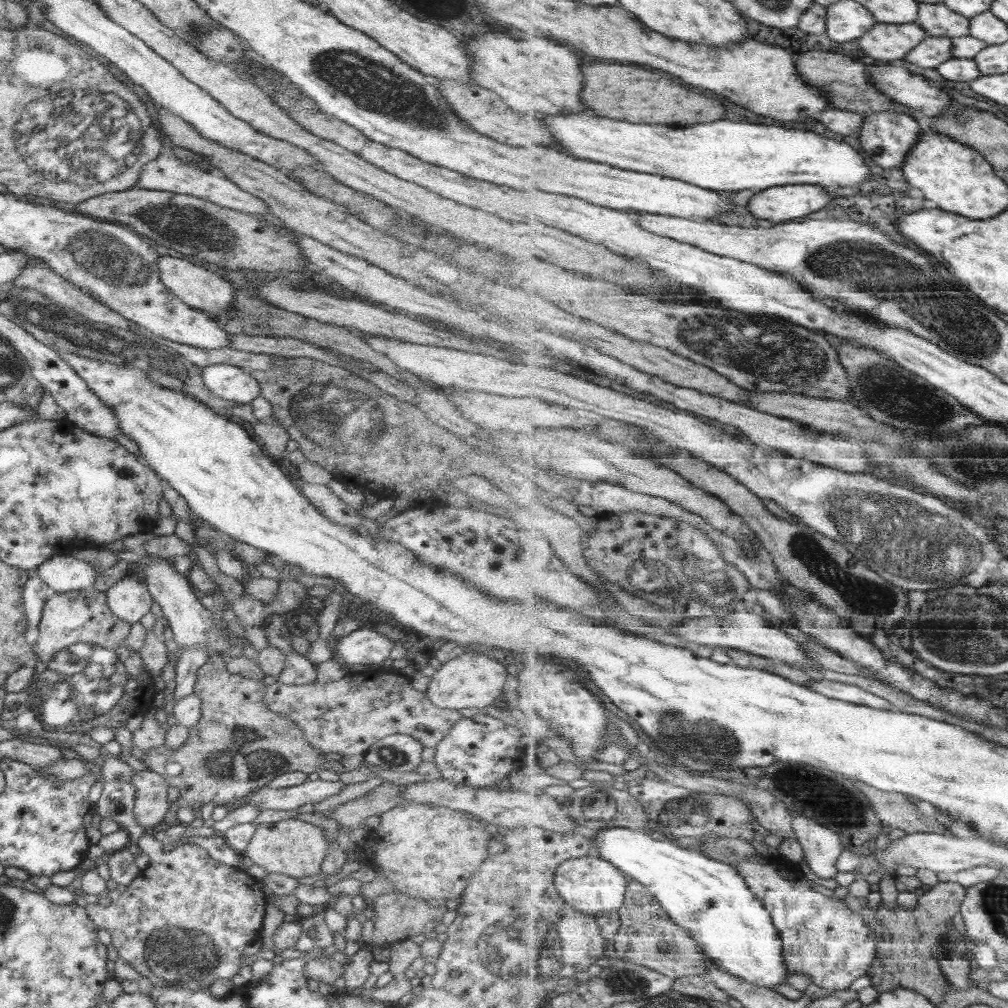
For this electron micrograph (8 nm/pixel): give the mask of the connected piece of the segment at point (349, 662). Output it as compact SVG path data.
M368 626L351 632L332 642L335 656L342 656L346 666L355 669L382 668L385 659L394 650L394 640Z

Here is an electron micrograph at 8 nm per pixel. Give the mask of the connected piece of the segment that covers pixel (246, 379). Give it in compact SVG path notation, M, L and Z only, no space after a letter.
M215 364L203 367L201 373L206 387L220 398L248 404L260 396L257 379L249 370L239 366Z

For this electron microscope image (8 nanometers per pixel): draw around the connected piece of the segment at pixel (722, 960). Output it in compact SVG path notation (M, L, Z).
M604 828L598 832L593 846L595 854L619 866L633 880L645 884L661 906L669 912L672 920L684 926L690 936L698 940L710 962L730 974L736 974L738 978L752 982L754 986L764 986L774 991L789 980L790 969L784 955L784 941L780 929L772 919L772 911L758 899L743 871L736 866L712 858L696 848L684 848L672 838L654 839L646 831L632 828Z

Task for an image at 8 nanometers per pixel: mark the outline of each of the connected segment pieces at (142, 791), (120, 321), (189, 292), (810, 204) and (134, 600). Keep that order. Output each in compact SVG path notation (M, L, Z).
M147 769L133 772L131 786L135 789L135 822L145 830L157 830L170 807L169 783L160 774Z
M34 262L29 264L24 271L21 271L21 276L18 276L18 278L12 282L12 285L36 290L43 296L46 296L46 298L48 298L51 302L70 310L74 310L74 312L85 316L88 320L91 320L91 322L101 323L110 327L125 329L128 331L132 331L137 328L136 324L130 322L114 310L111 310L104 304L98 302L86 292L82 292L80 289L75 288L68 280L65 280L58 274L54 274L53 270L48 268L42 262Z
M159 256L157 261L158 277L160 281L170 290L181 302L190 306L194 310L208 313L215 317L218 313L229 310L233 302L235 289L232 284L217 276L214 272L192 264L192 262L182 258L172 258L172 256Z
M820 184L776 186L756 193L748 208L756 218L774 222L796 220L830 206L834 202L830 190Z
M134 572L128 573L105 593L109 609L130 625L136 624L152 608L153 598L148 586Z

